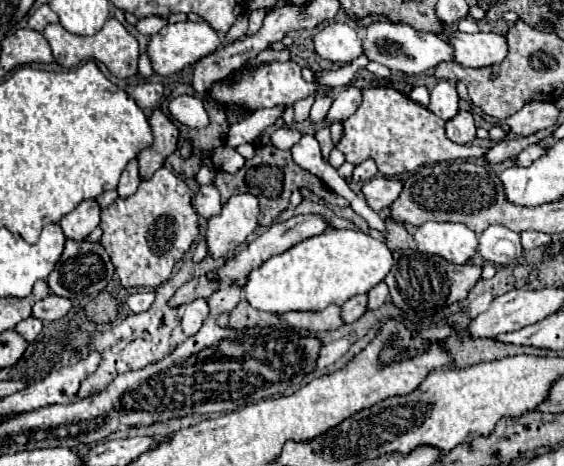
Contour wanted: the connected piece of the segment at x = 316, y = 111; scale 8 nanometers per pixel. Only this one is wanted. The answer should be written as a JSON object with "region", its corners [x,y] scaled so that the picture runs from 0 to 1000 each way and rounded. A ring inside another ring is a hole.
{"region":[[[564,204],[560,217],[557,217],[557,225],[553,225],[550,255],[553,255],[553,260],[574,255],[578,242],[582,242],[582,234],[585,234],[585,225],[589,225],[589,208],[582,208],[582,204]]]}

